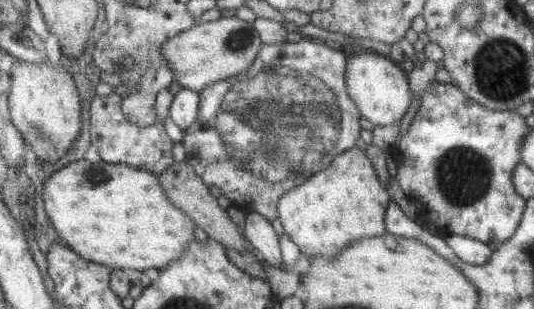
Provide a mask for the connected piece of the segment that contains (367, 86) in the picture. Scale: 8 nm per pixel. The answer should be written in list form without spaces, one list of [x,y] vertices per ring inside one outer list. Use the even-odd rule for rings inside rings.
[[[367,50],[346,57],[344,71],[346,92],[360,115],[373,125],[391,125],[400,120],[410,104],[411,95],[406,75],[389,57]]]

